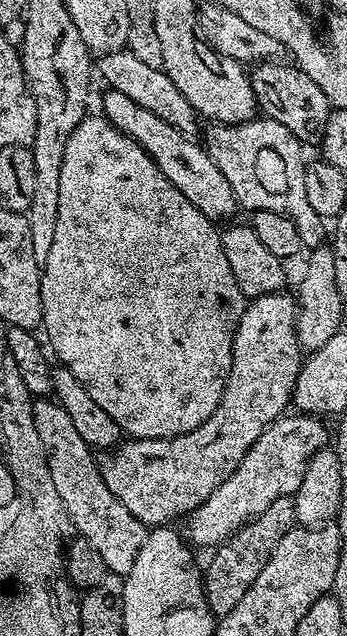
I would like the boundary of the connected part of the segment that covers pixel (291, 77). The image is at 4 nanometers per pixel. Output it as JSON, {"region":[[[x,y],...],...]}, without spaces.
{"region":[[[258,62],[252,68],[254,71],[248,72],[253,96],[257,98],[257,107],[264,118],[279,121],[279,125],[291,129],[295,138],[308,141],[324,128],[331,112],[329,102],[319,85],[315,85],[315,81],[311,81],[311,77],[307,77],[307,73],[303,73],[300,67],[281,62]]]}

